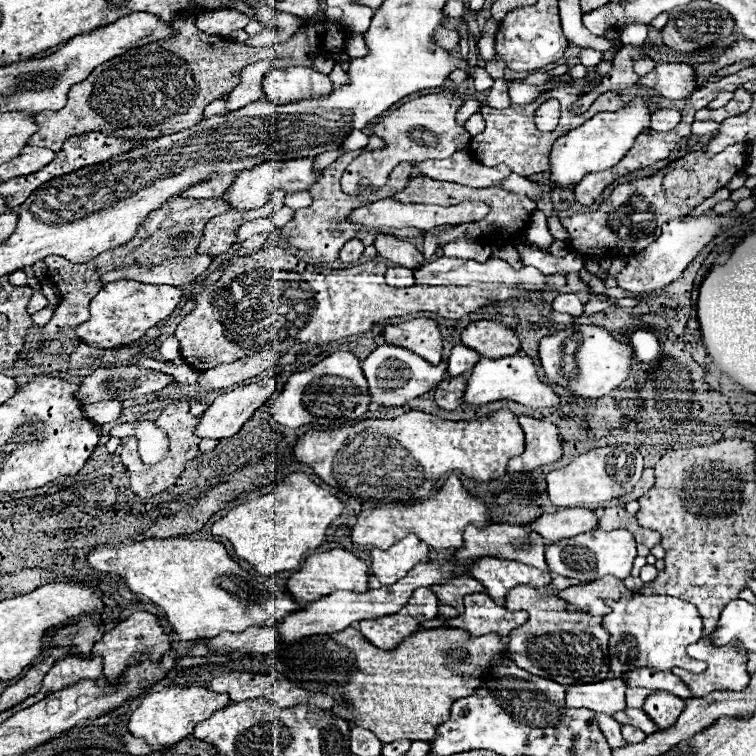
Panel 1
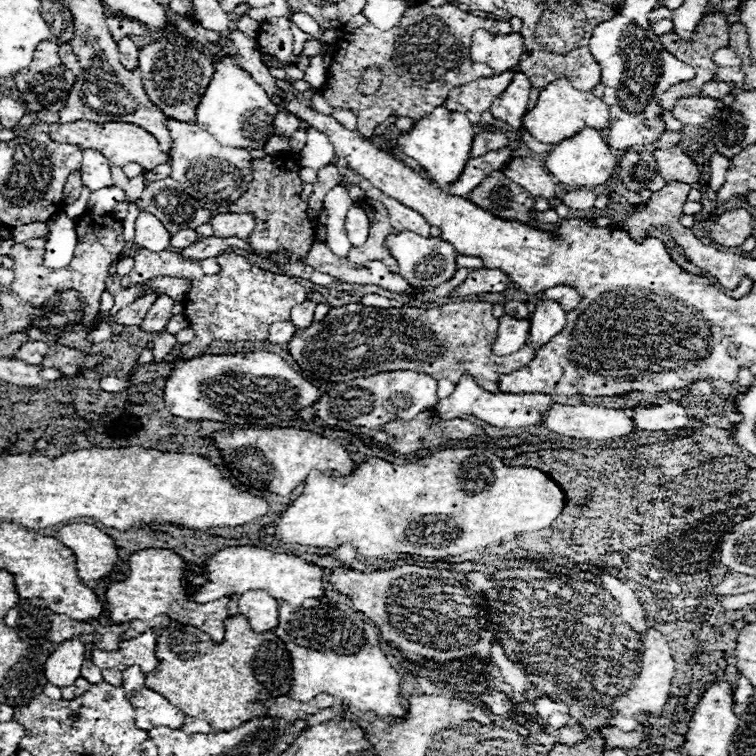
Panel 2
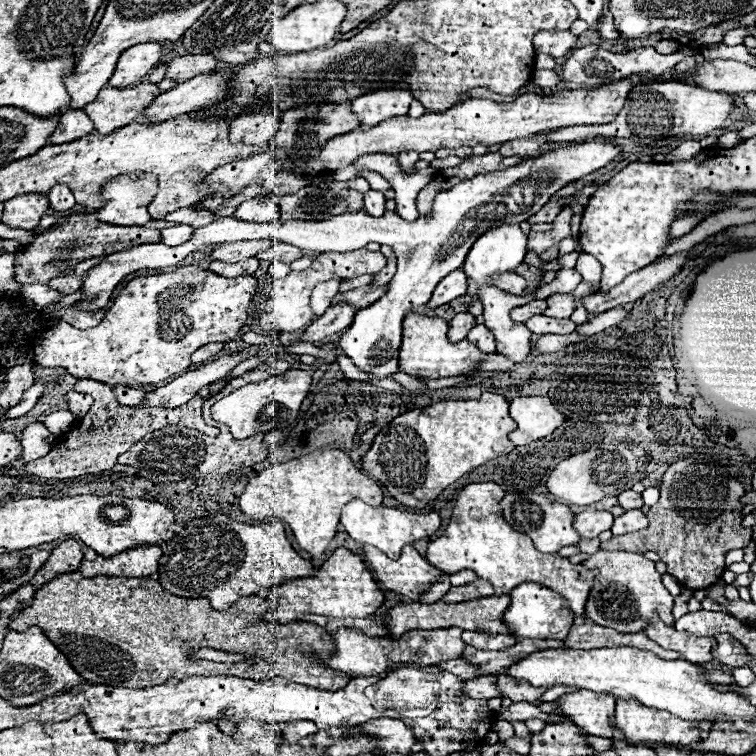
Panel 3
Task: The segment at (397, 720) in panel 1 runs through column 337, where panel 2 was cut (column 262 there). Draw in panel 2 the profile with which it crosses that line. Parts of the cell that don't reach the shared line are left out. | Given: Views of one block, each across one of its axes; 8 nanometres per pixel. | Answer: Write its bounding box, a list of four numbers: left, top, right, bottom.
[146,614,276,732]

